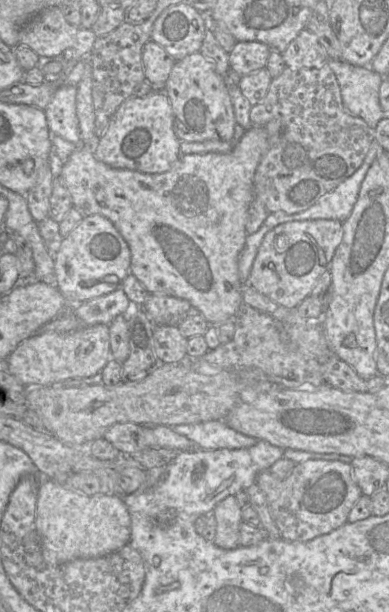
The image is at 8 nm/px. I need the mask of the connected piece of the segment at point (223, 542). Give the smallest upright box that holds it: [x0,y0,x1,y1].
[213,495,242,550]

